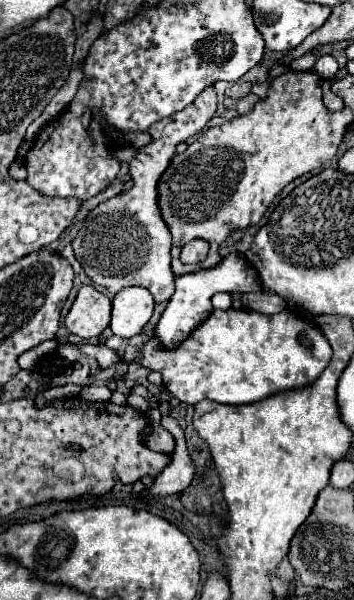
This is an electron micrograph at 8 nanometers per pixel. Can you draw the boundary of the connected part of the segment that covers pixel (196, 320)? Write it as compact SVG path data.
M232 252L228 256L224 256L220 260L220 264L216 264L210 270L202 270L202 272L192 272L192 274L182 274L176 276L176 292L174 296L168 300L168 306L156 326L156 336L162 340L162 344L166 348L174 348L178 346L202 320L206 320L206 316L210 316L212 312L212 304L210 298L216 292L258 292L262 288L260 276L258 272L254 272L254 268L250 268L250 262L246 258L240 258L240 254Z

